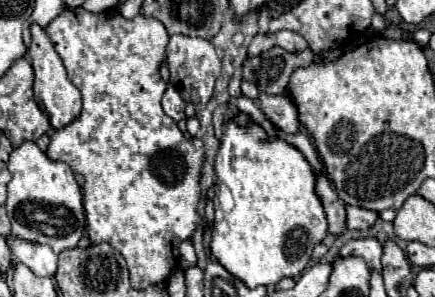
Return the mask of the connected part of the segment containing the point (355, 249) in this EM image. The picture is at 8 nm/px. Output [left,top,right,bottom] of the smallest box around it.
[340,237,382,273]

